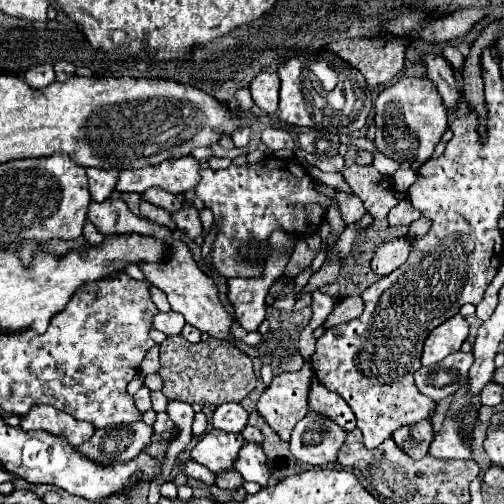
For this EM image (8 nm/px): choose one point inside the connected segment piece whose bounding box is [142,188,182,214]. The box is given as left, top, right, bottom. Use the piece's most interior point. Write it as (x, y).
(157, 196)

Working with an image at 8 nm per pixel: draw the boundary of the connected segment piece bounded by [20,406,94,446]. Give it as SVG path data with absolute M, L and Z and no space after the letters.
M32 406L28 414L20 418L22 430L46 430L56 436L64 436L70 444L80 446L90 440L94 434L94 426L88 422L80 422L66 412L60 412L52 406Z

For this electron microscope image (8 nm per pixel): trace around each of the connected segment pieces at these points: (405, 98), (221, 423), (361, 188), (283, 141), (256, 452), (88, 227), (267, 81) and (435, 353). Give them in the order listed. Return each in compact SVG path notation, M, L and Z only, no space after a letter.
M402 76L398 82L382 90L374 102L376 106L376 138L374 144L378 152L396 162L426 162L442 134L448 128L446 108L436 92L436 86L428 78Z
M222 404L212 416L212 426L224 432L242 432L248 424L248 412L240 404Z
M352 164L342 170L342 176L352 188L352 192L362 200L366 212L370 212L376 220L386 218L390 208L400 202L390 186L388 188L382 186L382 184L392 184L390 178L380 174L372 164L370 166Z
M266 128L266 130L262 132L262 142L264 142L266 148L272 150L272 152L282 150L282 148L294 150L294 140L292 140L292 136L290 136L286 130L280 130L280 128Z
M246 442L240 448L234 468L242 474L244 482L258 482L262 488L268 486L268 480L272 476L266 466L266 456L264 456L260 444L252 444L252 442Z
M86 220L86 224L84 224L84 230L82 230L82 236L86 238L86 242L90 242L90 244L100 244L102 240L104 240L104 236L96 230L96 226L90 222L90 220Z
M260 72L250 84L254 104L266 110L268 114L278 110L278 90L280 90L280 78L278 74L270 72Z
M456 314L438 328L434 328L424 342L422 366L432 366L444 360L448 354L458 352L466 336L468 336L468 322L464 320L462 314Z

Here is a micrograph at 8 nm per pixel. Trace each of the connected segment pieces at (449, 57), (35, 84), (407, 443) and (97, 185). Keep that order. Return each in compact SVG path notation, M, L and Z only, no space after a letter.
M446 46L442 56L444 56L446 62L452 66L454 72L460 72L460 70L462 70L462 66L464 66L464 54L462 54L460 50L456 50L454 46Z
M50 64L44 66L32 66L24 72L24 80L32 88L46 88L50 82L54 82L54 70Z
M422 420L414 426L404 426L392 434L392 440L410 456L410 458L424 458L428 454L428 446L434 438L432 426L428 420Z
M86 168L88 172L88 192L90 200L102 202L112 198L114 186L118 182L118 170L100 170L100 168Z

